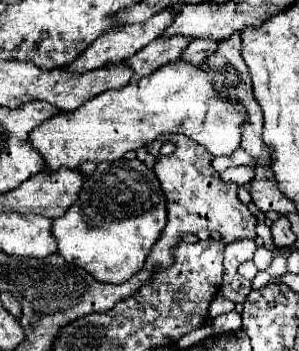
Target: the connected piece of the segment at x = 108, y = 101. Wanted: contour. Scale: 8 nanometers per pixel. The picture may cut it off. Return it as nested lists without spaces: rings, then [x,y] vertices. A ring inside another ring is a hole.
[[[174,61],[174,63],[160,67],[152,75],[142,77],[138,83],[130,83],[120,89],[104,91],[74,111],[56,113],[54,117],[50,117],[42,125],[38,125],[28,135],[28,141],[42,155],[46,173],[58,171],[62,165],[68,169],[78,169],[84,161],[86,163],[102,163],[102,161],[120,159],[126,151],[136,151],[138,147],[144,147],[148,141],[154,141],[164,133],[184,133],[186,137],[204,145],[212,155],[230,155],[240,143],[240,125],[246,119],[246,111],[244,111],[244,107],[224,103],[218,97],[218,93],[222,91],[222,87],[226,83],[228,85],[238,83],[238,75],[232,69],[226,71],[224,75],[222,73],[206,73],[200,67],[190,67],[188,63]]]

